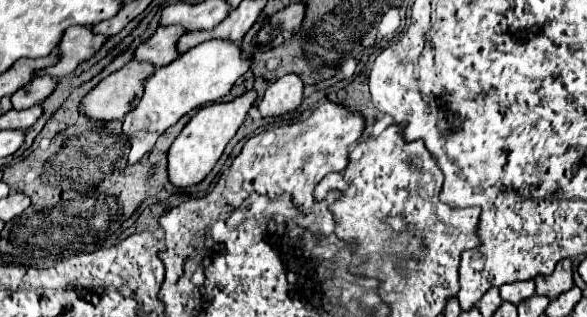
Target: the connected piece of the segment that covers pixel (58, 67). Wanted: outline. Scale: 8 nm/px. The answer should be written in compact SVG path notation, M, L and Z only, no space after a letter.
M69 27L57 45L59 61L47 69L39 69L37 75L47 73L59 79L73 73L83 59L89 59L105 43L105 39L105 35L93 35L87 27Z

